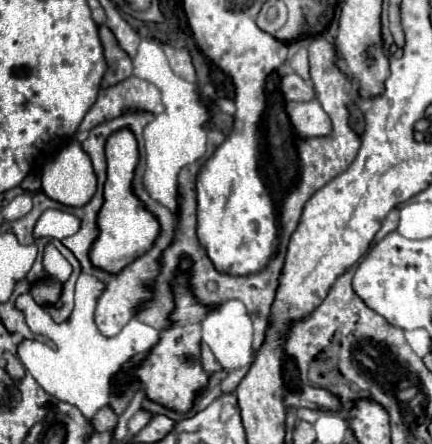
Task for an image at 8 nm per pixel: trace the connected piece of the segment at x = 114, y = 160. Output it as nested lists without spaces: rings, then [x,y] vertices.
[[[120,128],[112,132],[110,138],[106,140],[108,178],[104,184],[104,204],[96,216],[98,238],[92,242],[92,248],[90,248],[92,266],[108,274],[120,274],[130,262],[146,254],[160,236],[158,218],[150,210],[146,210],[144,202],[134,194],[134,188],[132,188],[138,160],[140,160],[140,154],[138,154],[138,142],[134,138],[134,132],[130,128]]]

